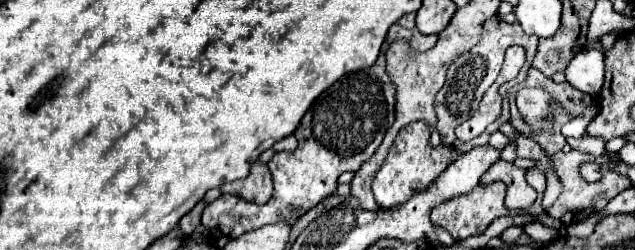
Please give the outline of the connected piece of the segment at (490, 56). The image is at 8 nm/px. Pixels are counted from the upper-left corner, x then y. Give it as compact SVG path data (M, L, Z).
M492 17L492 19L486 19L484 21L480 41L468 53L458 55L450 63L450 67L446 71L446 83L438 91L436 103L434 103L436 105L436 113L438 113L436 129L442 135L442 145L450 145L458 153L464 153L464 151L470 151L472 147L478 147L478 145L486 145L488 143L488 133L486 133L486 137L476 137L472 143L462 143L454 135L454 129L456 129L458 123L462 123L464 119L468 119L478 109L482 95L496 81L496 77L500 73L500 67L502 67L506 49L512 47L512 45L520 45L520 47L526 49L526 65L530 67L532 65L532 57L534 57L536 47L538 47L538 37L536 35L526 35L518 23L504 23L498 17Z

